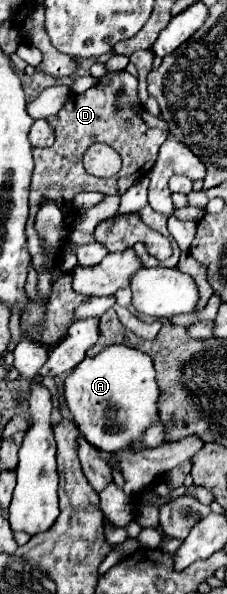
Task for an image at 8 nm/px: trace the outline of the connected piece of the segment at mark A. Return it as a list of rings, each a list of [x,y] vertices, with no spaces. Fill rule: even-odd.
[[[108,346],[94,358],[86,356],[64,382],[64,398],[80,434],[102,452],[124,450],[132,440],[138,440],[144,434],[148,424],[152,424],[152,420],[156,420],[158,416],[156,396],[158,396],[158,386],[156,386],[156,372],[154,372],[152,358],[130,346]],[[112,408],[114,408],[114,422],[118,422],[116,430],[110,430],[106,426],[106,418],[110,416]]]

